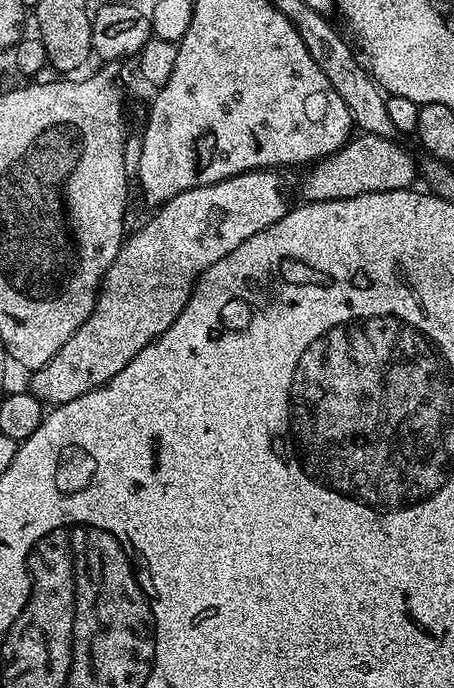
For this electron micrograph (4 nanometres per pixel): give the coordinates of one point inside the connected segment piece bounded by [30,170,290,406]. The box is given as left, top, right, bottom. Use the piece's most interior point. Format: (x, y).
(148, 284)

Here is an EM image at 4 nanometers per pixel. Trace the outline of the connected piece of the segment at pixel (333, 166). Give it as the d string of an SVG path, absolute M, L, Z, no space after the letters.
M360 134L349 139L348 143L343 144L334 154L315 161L314 167L308 170L310 171L308 177L300 184L299 199L313 204L314 202L326 202L327 200L345 200L371 192L389 192L390 190L412 188L415 185L415 180L418 180L418 160L417 157L412 157L402 145L403 143L395 140L387 140L367 134Z

